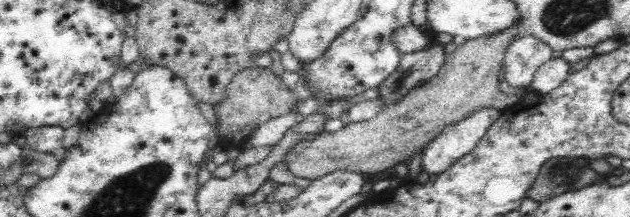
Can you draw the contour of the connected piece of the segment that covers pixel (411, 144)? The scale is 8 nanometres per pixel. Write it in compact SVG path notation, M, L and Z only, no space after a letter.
M519 17L508 28L501 29L496 34L482 34L482 37L478 39L464 42L454 52L447 55L440 70L432 78L416 84L410 92L406 92L394 104L385 104L373 118L348 124L335 133L322 131L320 136L311 141L304 140L295 144L282 161L287 164L294 176L312 181L336 171L354 171L363 173L372 179L396 164L407 164L412 158L422 153L423 148L426 148L447 126L460 122L480 109L496 109L503 112L521 99L505 95L498 88L498 84L504 74L503 60L506 52L510 44L522 33L522 22Z

